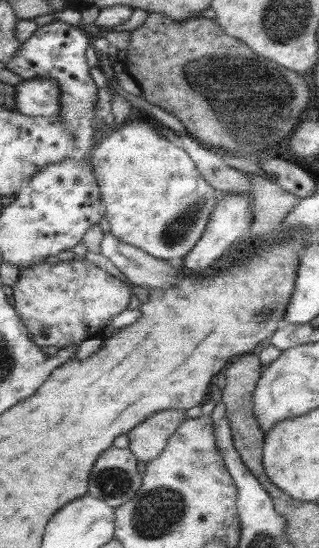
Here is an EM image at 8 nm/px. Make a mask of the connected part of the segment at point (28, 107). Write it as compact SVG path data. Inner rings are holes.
M35 78L23 80L16 86L16 111L33 117L47 117L60 113L62 91L52 80Z

